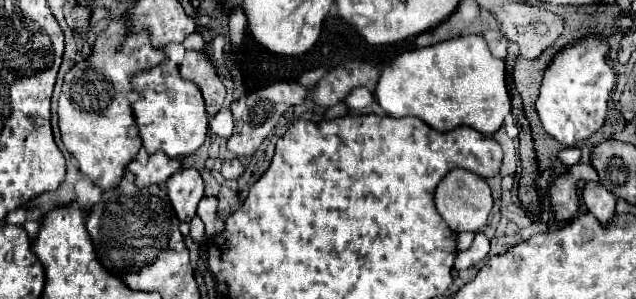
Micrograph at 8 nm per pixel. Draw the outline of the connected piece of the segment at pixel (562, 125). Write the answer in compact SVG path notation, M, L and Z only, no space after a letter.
M591 35L591 39L583 39L583 43L563 47L551 61L551 67L547 67L547 75L543 75L537 113L545 131L567 147L591 137L605 123L607 101L615 89L615 71L609 67L607 55L609 41Z

